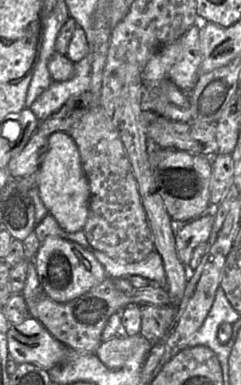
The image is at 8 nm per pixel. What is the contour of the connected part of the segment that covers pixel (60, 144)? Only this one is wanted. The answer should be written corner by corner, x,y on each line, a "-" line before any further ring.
54,132
49,137
48,152
39,167
38,190
40,197
62,229
67,232
83,230
88,217
90,187
84,173
80,152
68,132

